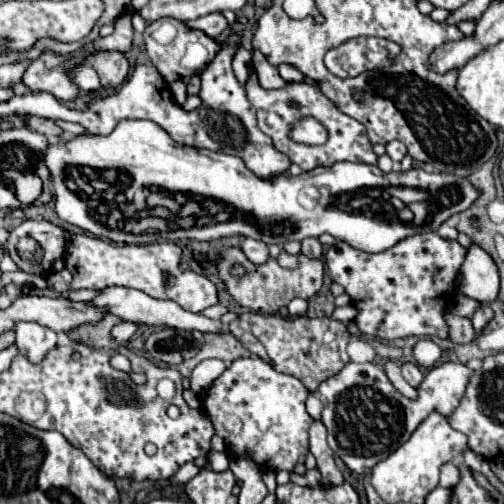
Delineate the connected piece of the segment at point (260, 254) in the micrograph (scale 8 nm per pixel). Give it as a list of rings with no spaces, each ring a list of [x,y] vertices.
[[[244,237],[242,239],[242,251],[254,265],[262,265],[264,261],[268,261],[268,245],[262,241]]]

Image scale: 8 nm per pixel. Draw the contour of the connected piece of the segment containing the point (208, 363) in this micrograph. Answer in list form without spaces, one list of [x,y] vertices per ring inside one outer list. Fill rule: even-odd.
[[[206,359],[202,363],[198,363],[190,375],[190,383],[192,383],[192,391],[202,395],[204,391],[208,391],[208,387],[214,383],[216,377],[220,377],[224,373],[226,365],[220,359]]]

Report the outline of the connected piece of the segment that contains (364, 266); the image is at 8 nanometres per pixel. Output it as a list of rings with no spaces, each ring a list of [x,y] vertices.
[[[422,233],[422,235],[408,237],[400,241],[398,245],[394,245],[392,249],[384,253],[376,253],[376,255],[352,249],[348,243],[338,241],[336,245],[328,249],[324,259],[326,259],[326,267],[330,271],[332,281],[344,287],[344,291],[350,295],[352,303],[358,309],[354,323],[358,325],[360,333],[378,337],[384,341],[406,339],[412,335],[416,337],[436,335],[440,339],[448,339],[448,323],[444,319],[444,313],[448,309],[446,295],[448,291],[454,289],[454,279],[456,279],[456,273],[460,271],[460,265],[464,263],[464,253],[466,249],[458,241],[446,241],[438,237],[438,233]]]

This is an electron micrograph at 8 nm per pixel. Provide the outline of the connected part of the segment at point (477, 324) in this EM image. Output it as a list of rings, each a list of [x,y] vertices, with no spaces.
[[[482,305],[482,307],[474,313],[474,317],[472,317],[472,325],[474,325],[476,335],[482,333],[482,329],[488,325],[488,321],[490,321],[492,317],[494,317],[494,313],[492,313],[492,309],[490,309],[488,305]]]

